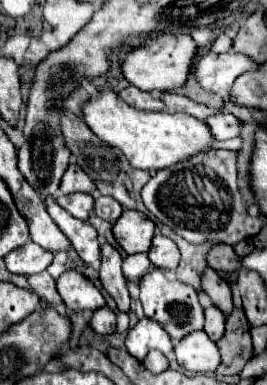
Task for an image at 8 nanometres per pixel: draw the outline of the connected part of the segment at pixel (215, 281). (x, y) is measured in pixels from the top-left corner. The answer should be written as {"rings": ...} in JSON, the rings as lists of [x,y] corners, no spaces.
{"rings":[[[206,268],[202,272],[202,292],[210,296],[212,304],[216,308],[220,308],[224,314],[232,312],[232,294],[230,294],[230,286],[224,278],[218,276],[216,270]]]}

